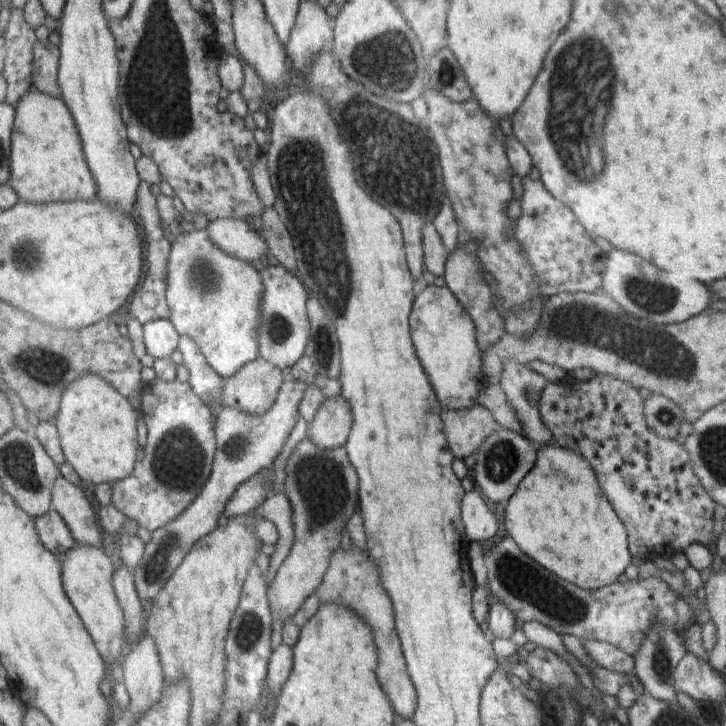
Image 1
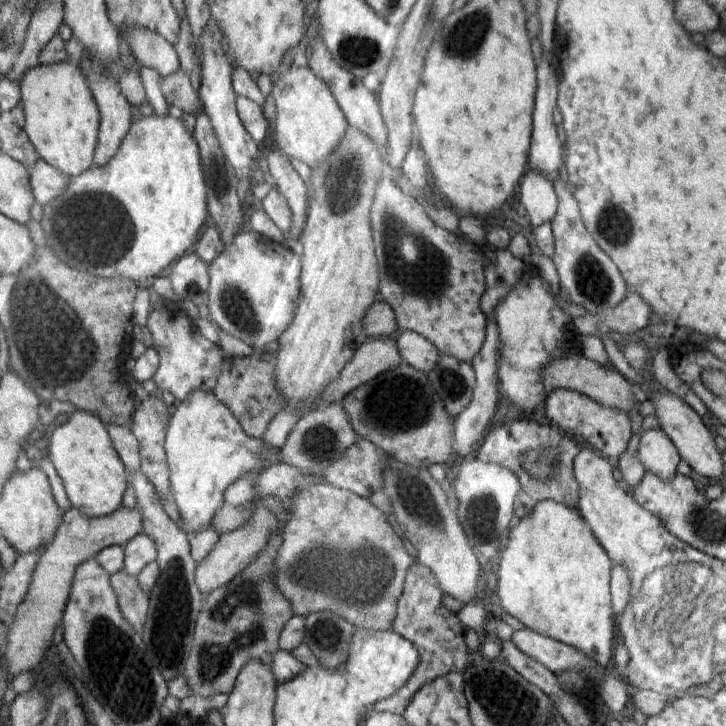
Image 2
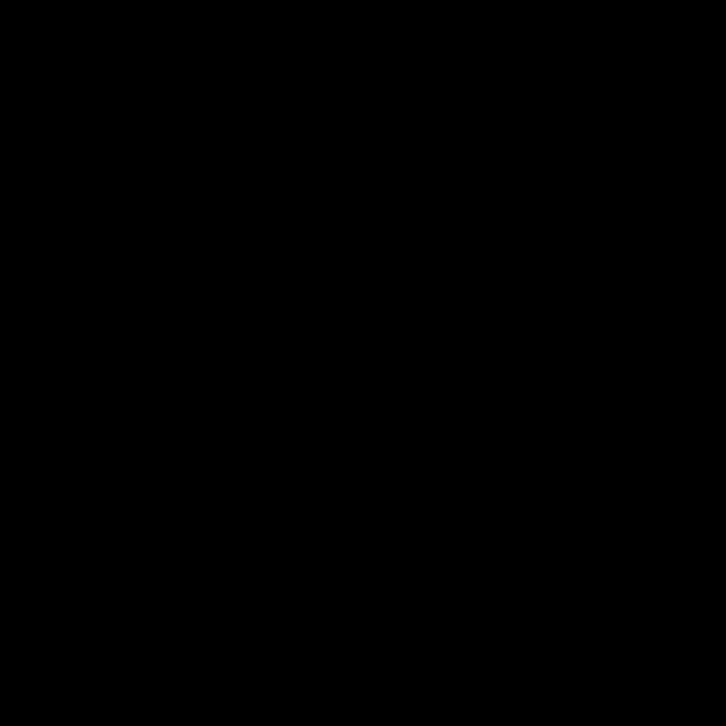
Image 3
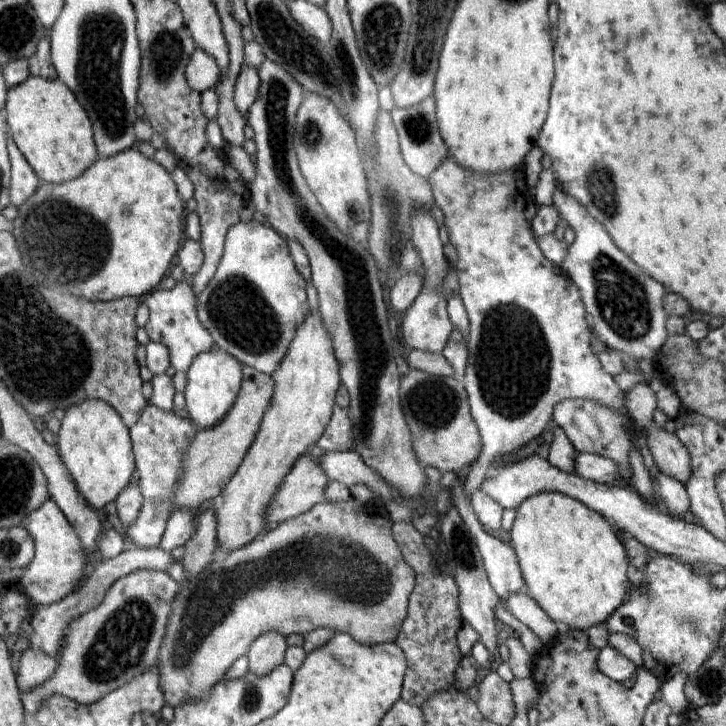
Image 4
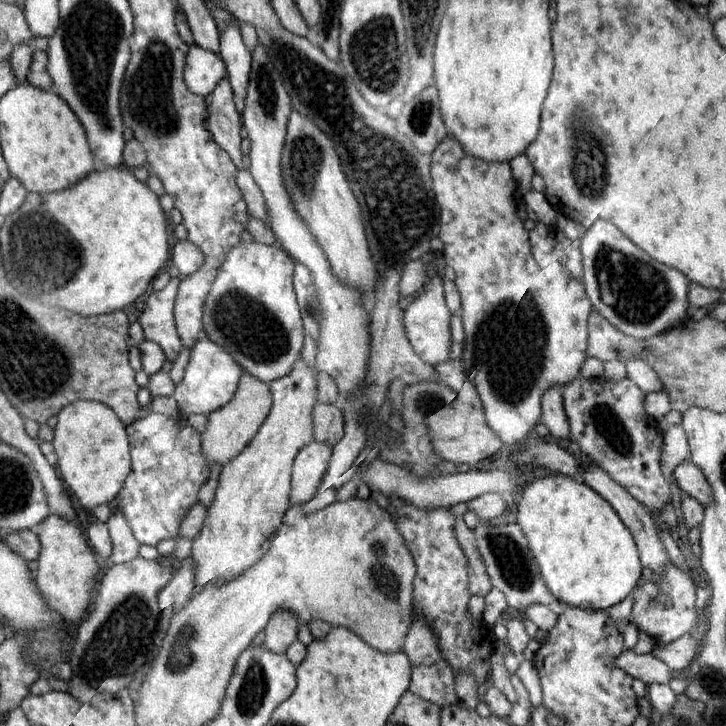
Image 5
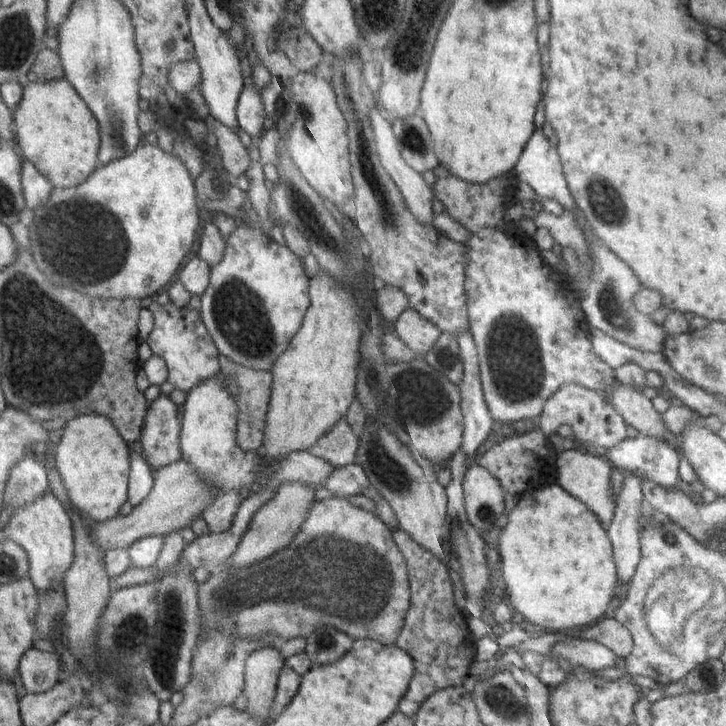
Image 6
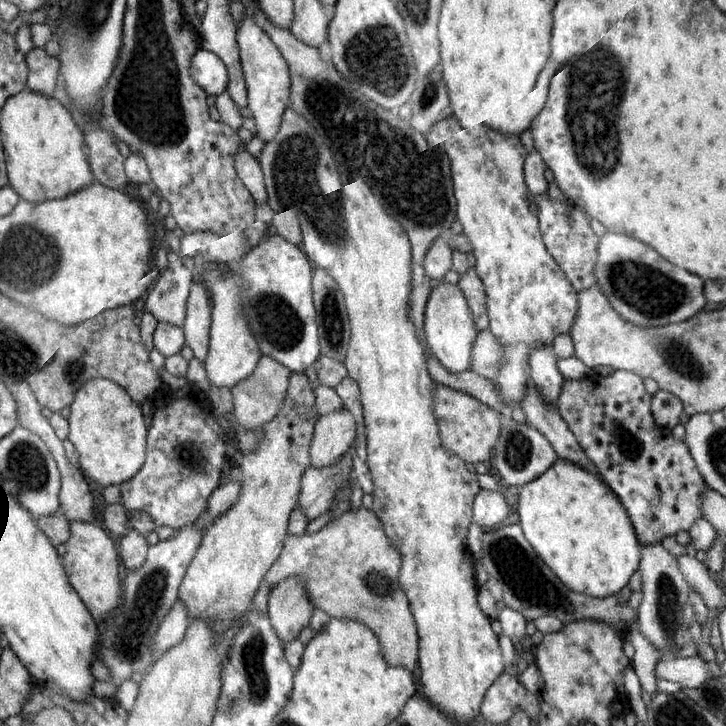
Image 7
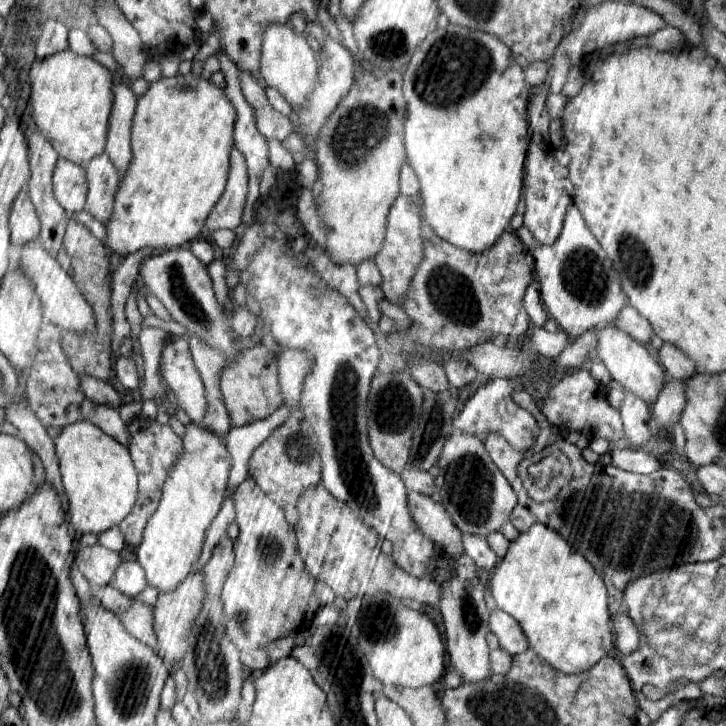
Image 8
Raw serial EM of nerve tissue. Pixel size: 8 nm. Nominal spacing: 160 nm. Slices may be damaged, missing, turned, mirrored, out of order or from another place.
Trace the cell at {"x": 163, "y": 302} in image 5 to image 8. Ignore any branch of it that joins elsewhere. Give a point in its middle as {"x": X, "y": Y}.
{"x": 176, "y": 364}

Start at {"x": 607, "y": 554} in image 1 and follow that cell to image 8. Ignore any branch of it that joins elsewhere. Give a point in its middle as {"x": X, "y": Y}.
{"x": 559, "y": 599}

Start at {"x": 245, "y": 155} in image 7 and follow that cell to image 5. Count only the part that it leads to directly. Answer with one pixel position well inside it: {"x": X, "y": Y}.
{"x": 225, "y": 122}

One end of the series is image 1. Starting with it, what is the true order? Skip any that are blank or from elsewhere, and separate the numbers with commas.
1, 7, 5, 4, 6, 2, 8

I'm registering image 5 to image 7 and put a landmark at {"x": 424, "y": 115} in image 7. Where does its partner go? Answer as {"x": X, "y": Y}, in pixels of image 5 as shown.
{"x": 426, "y": 116}

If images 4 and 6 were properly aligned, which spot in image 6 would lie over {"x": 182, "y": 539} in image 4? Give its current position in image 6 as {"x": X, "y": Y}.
{"x": 185, "y": 547}

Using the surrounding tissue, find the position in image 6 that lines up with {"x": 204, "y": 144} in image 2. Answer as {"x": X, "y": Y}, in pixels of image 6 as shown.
{"x": 207, "y": 152}

